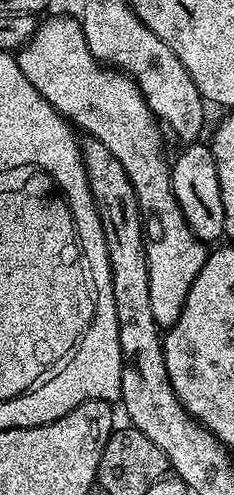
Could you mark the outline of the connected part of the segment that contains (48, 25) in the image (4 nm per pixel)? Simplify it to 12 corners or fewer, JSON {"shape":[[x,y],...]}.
{"shape":[[76,18],[18,50],[54,112],[125,167],[149,298],[177,323],[209,249],[173,195],[164,134]]}

